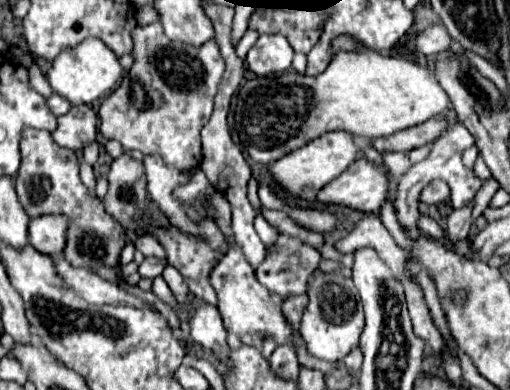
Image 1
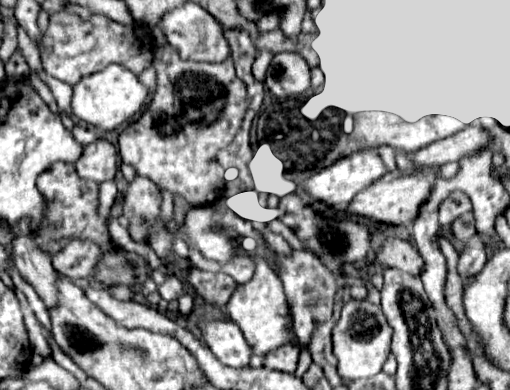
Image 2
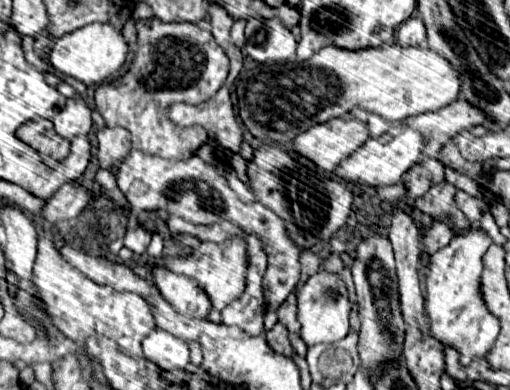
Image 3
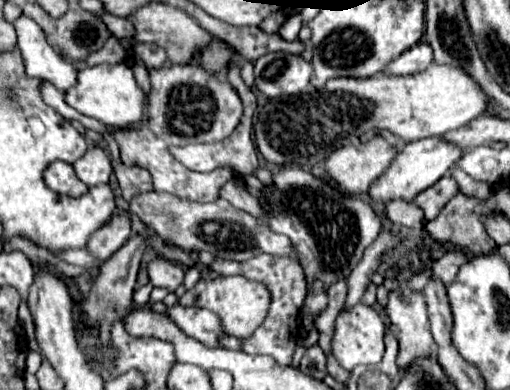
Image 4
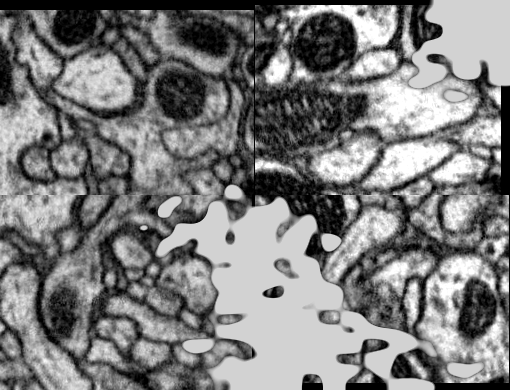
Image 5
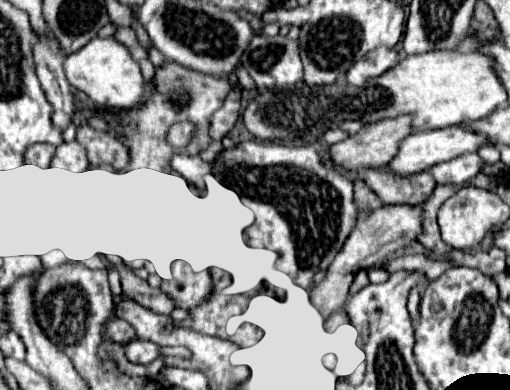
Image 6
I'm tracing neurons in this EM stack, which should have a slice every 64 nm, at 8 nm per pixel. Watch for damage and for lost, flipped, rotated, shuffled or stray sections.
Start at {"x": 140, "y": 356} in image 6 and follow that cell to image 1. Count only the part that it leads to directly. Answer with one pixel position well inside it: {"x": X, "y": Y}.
{"x": 194, "y": 383}

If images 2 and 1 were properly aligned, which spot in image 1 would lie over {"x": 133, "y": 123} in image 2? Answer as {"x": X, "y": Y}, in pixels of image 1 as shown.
{"x": 113, "y": 97}

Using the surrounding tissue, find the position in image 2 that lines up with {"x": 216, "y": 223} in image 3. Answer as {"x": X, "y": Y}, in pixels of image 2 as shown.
{"x": 244, "y": 266}

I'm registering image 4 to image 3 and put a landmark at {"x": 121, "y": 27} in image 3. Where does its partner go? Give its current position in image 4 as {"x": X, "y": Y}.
{"x": 131, "y": 69}

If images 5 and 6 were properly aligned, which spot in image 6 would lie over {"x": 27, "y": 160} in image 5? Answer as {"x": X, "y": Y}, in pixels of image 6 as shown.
{"x": 31, "y": 155}

